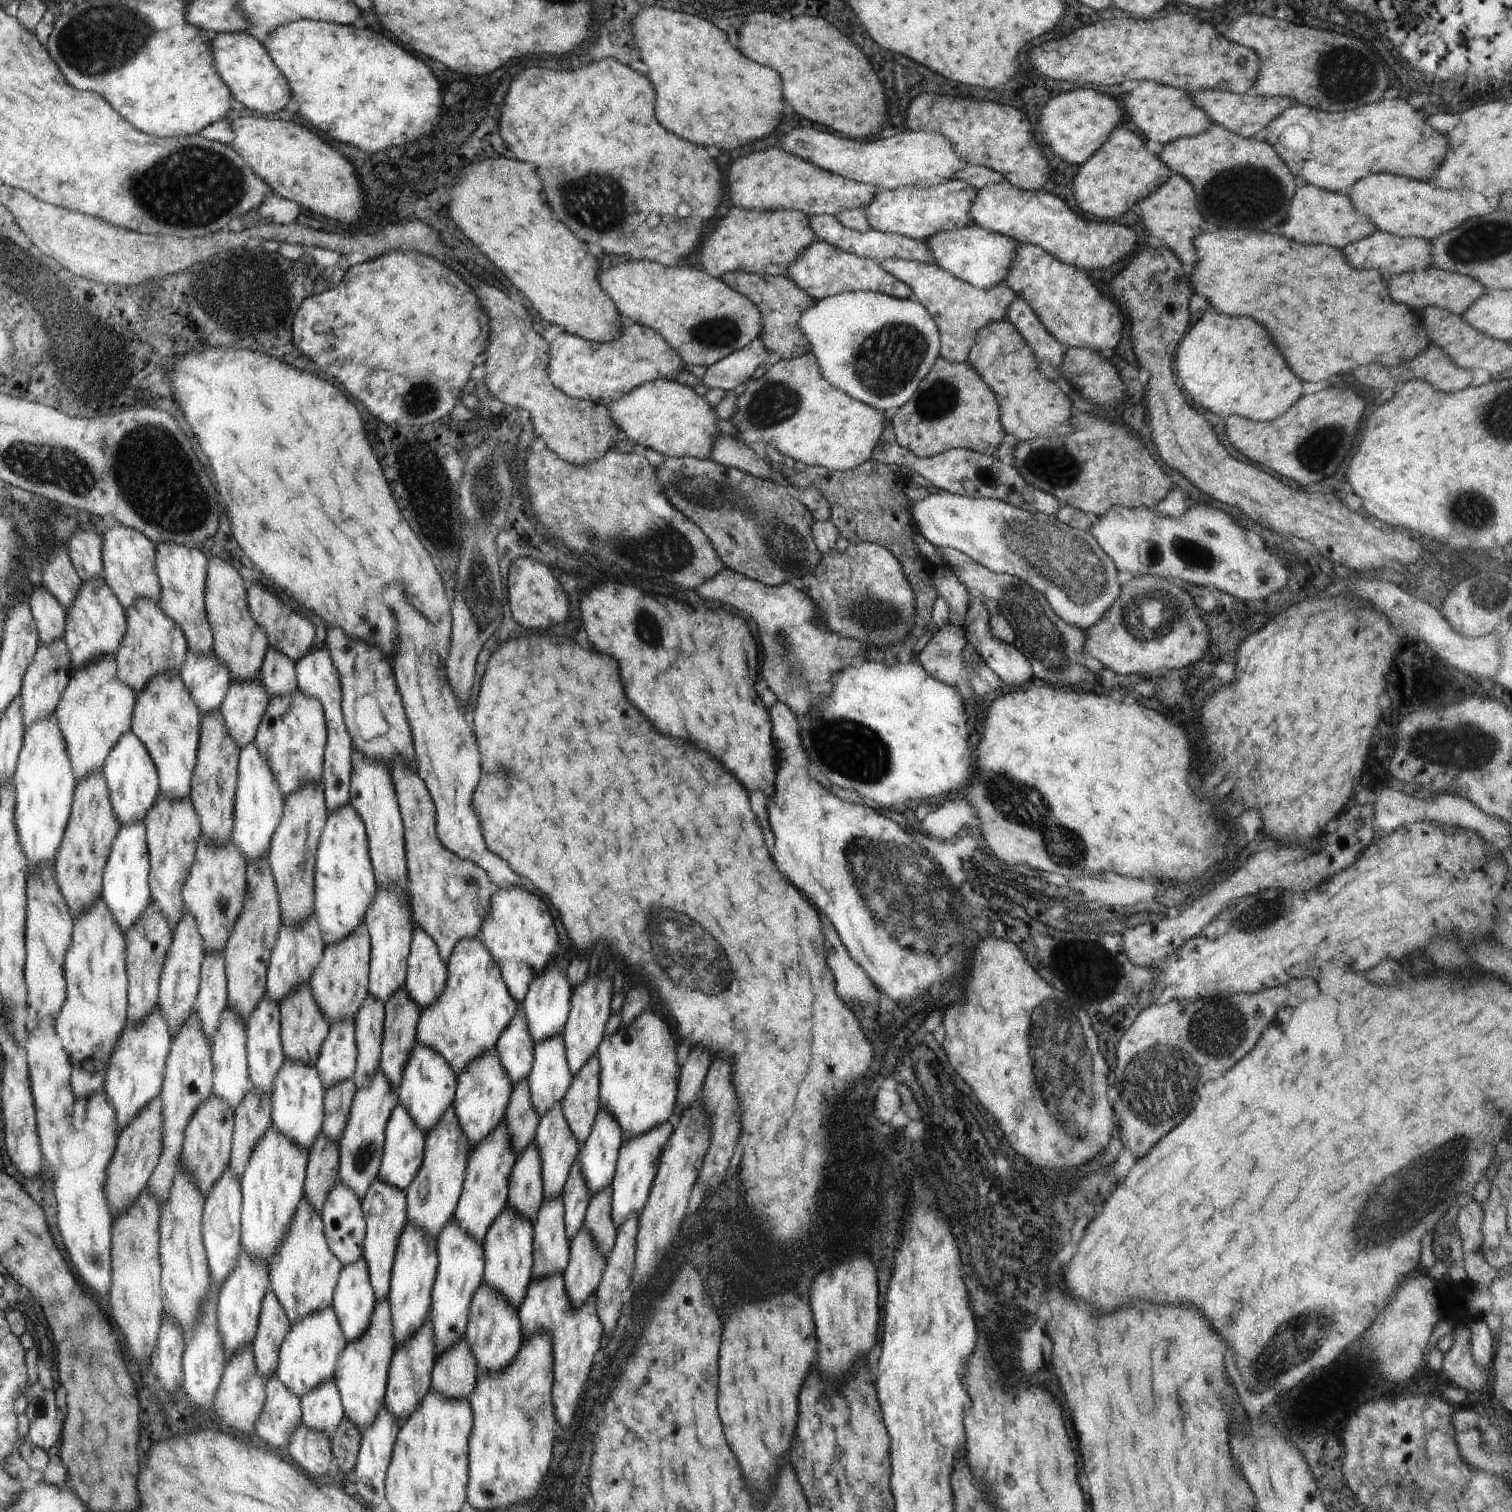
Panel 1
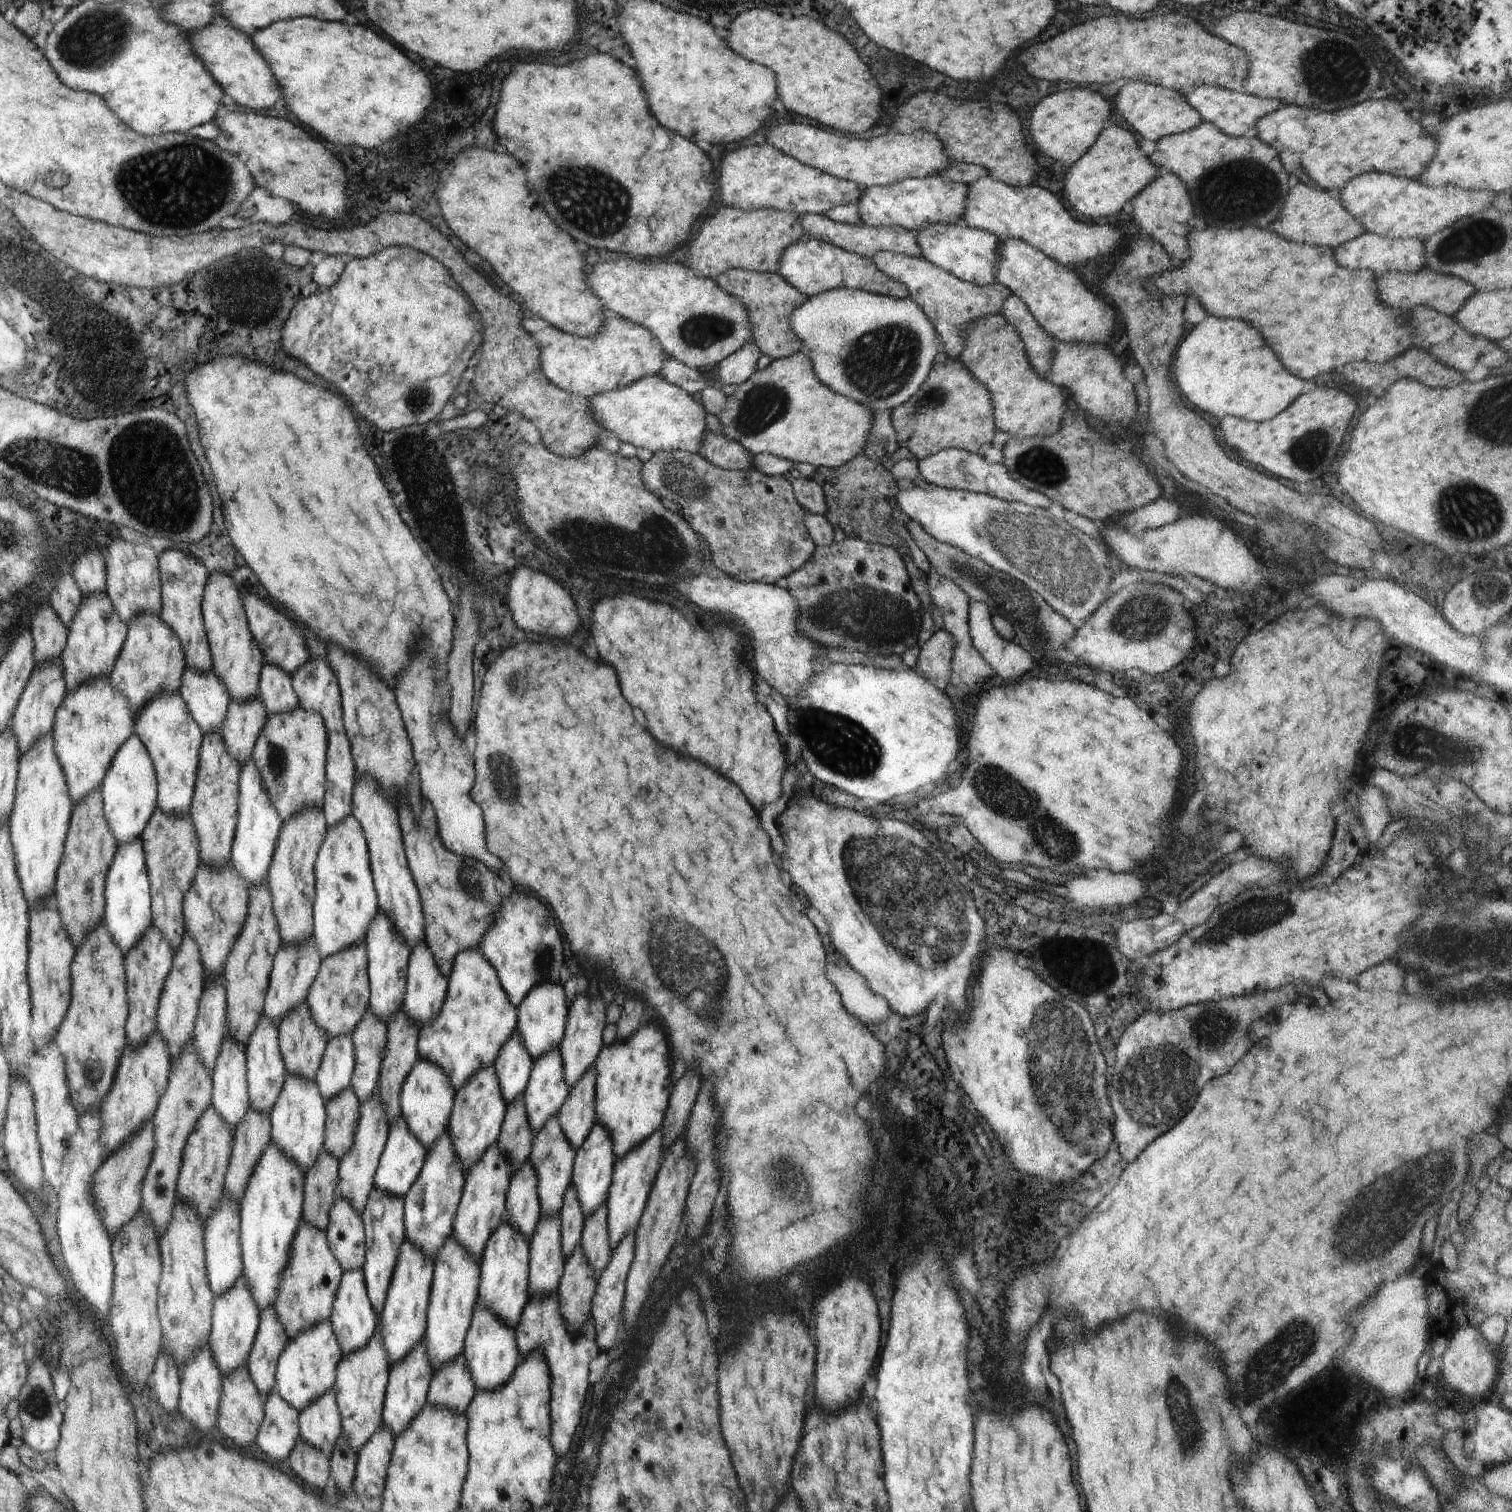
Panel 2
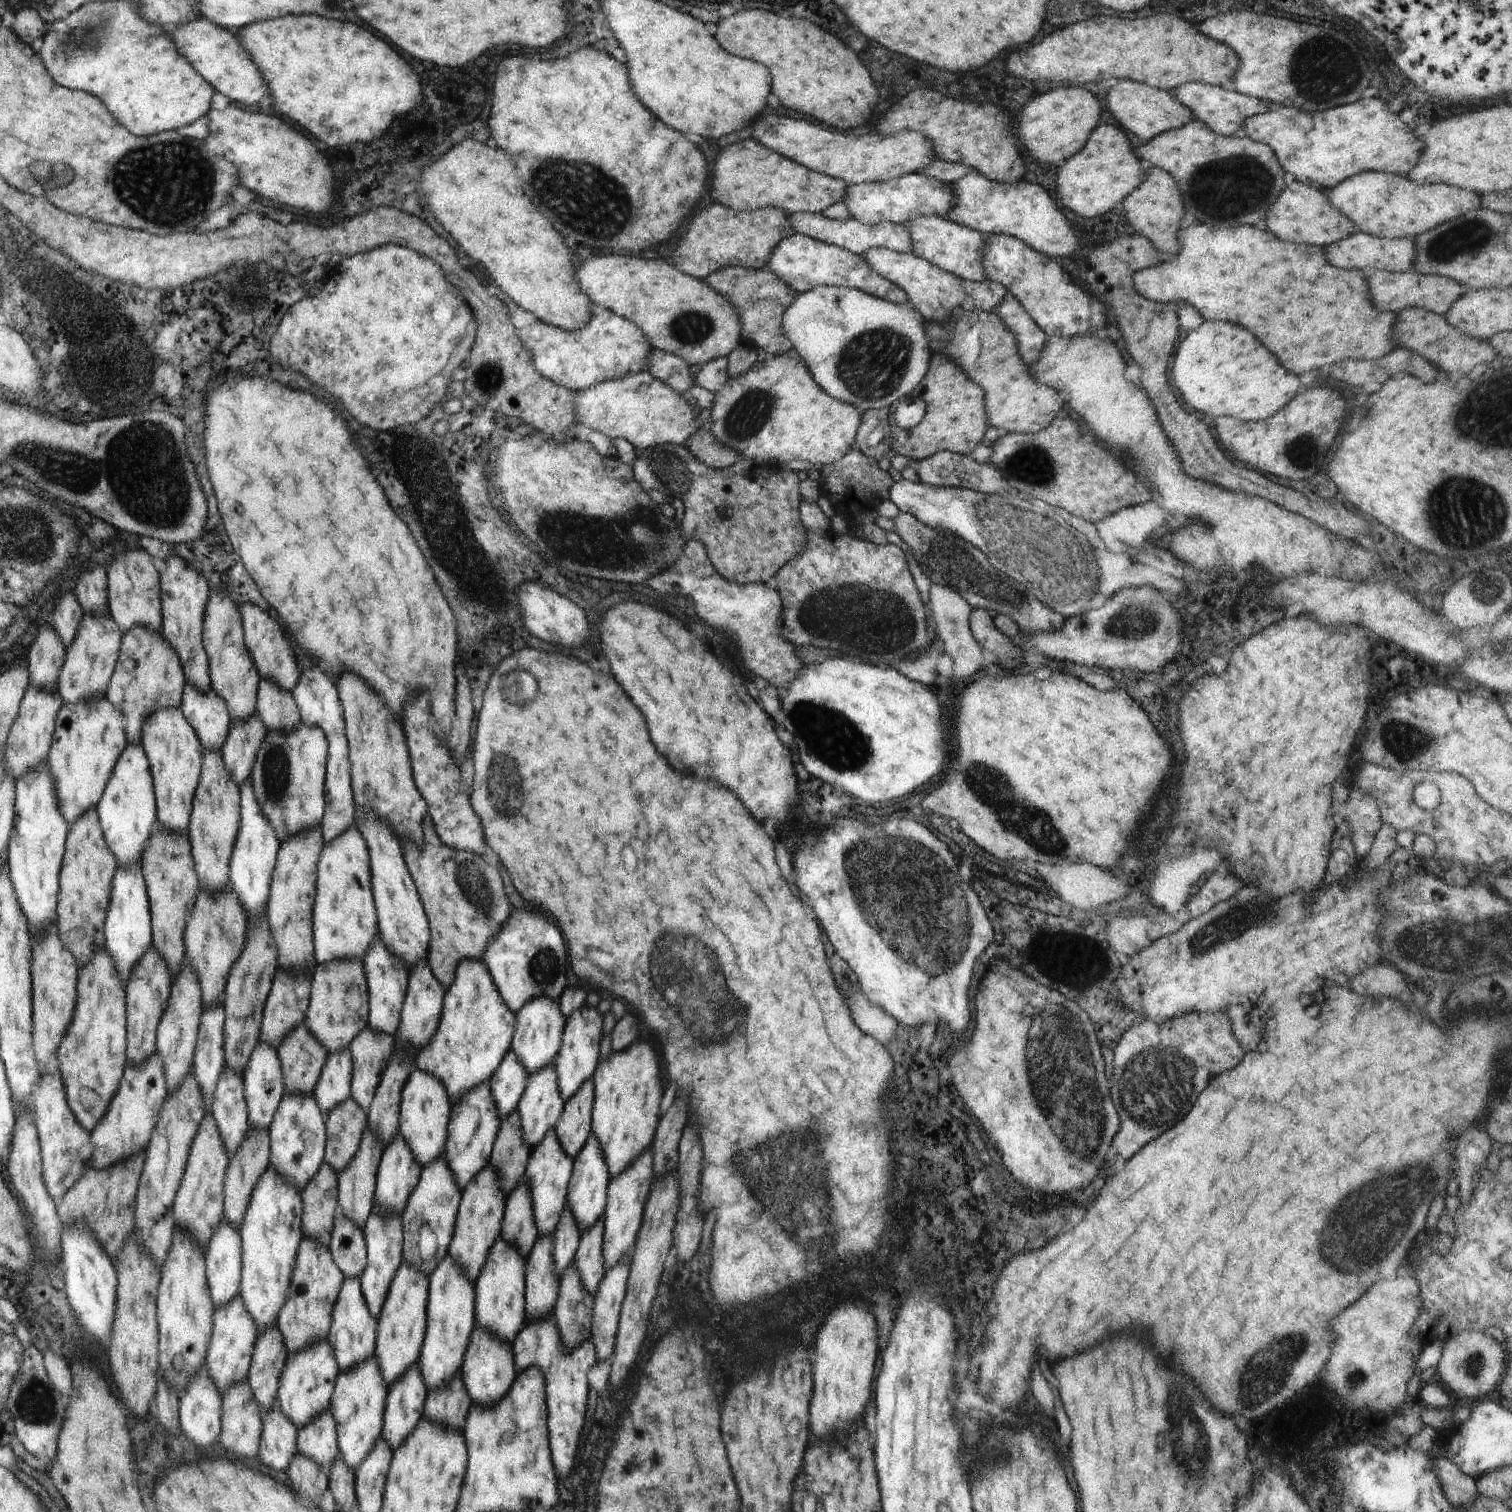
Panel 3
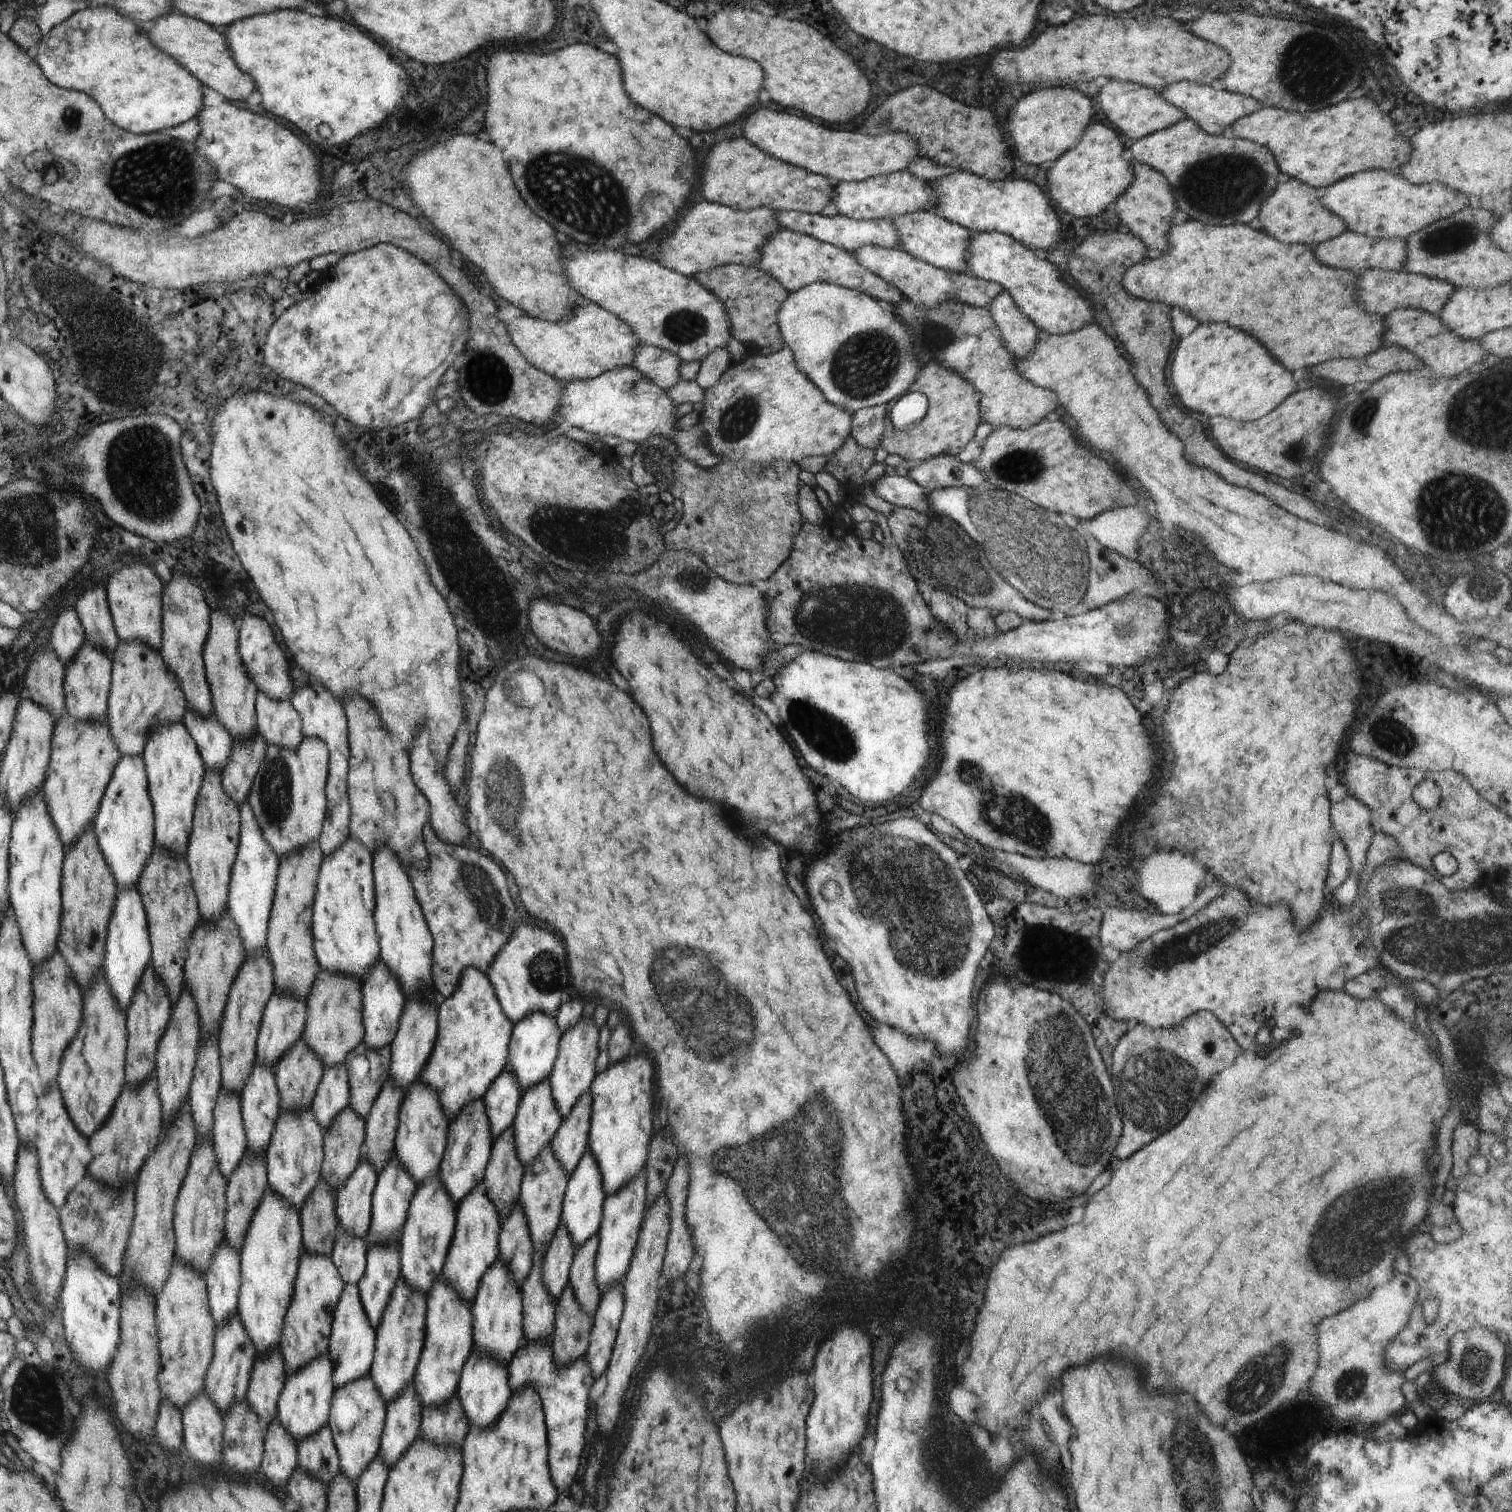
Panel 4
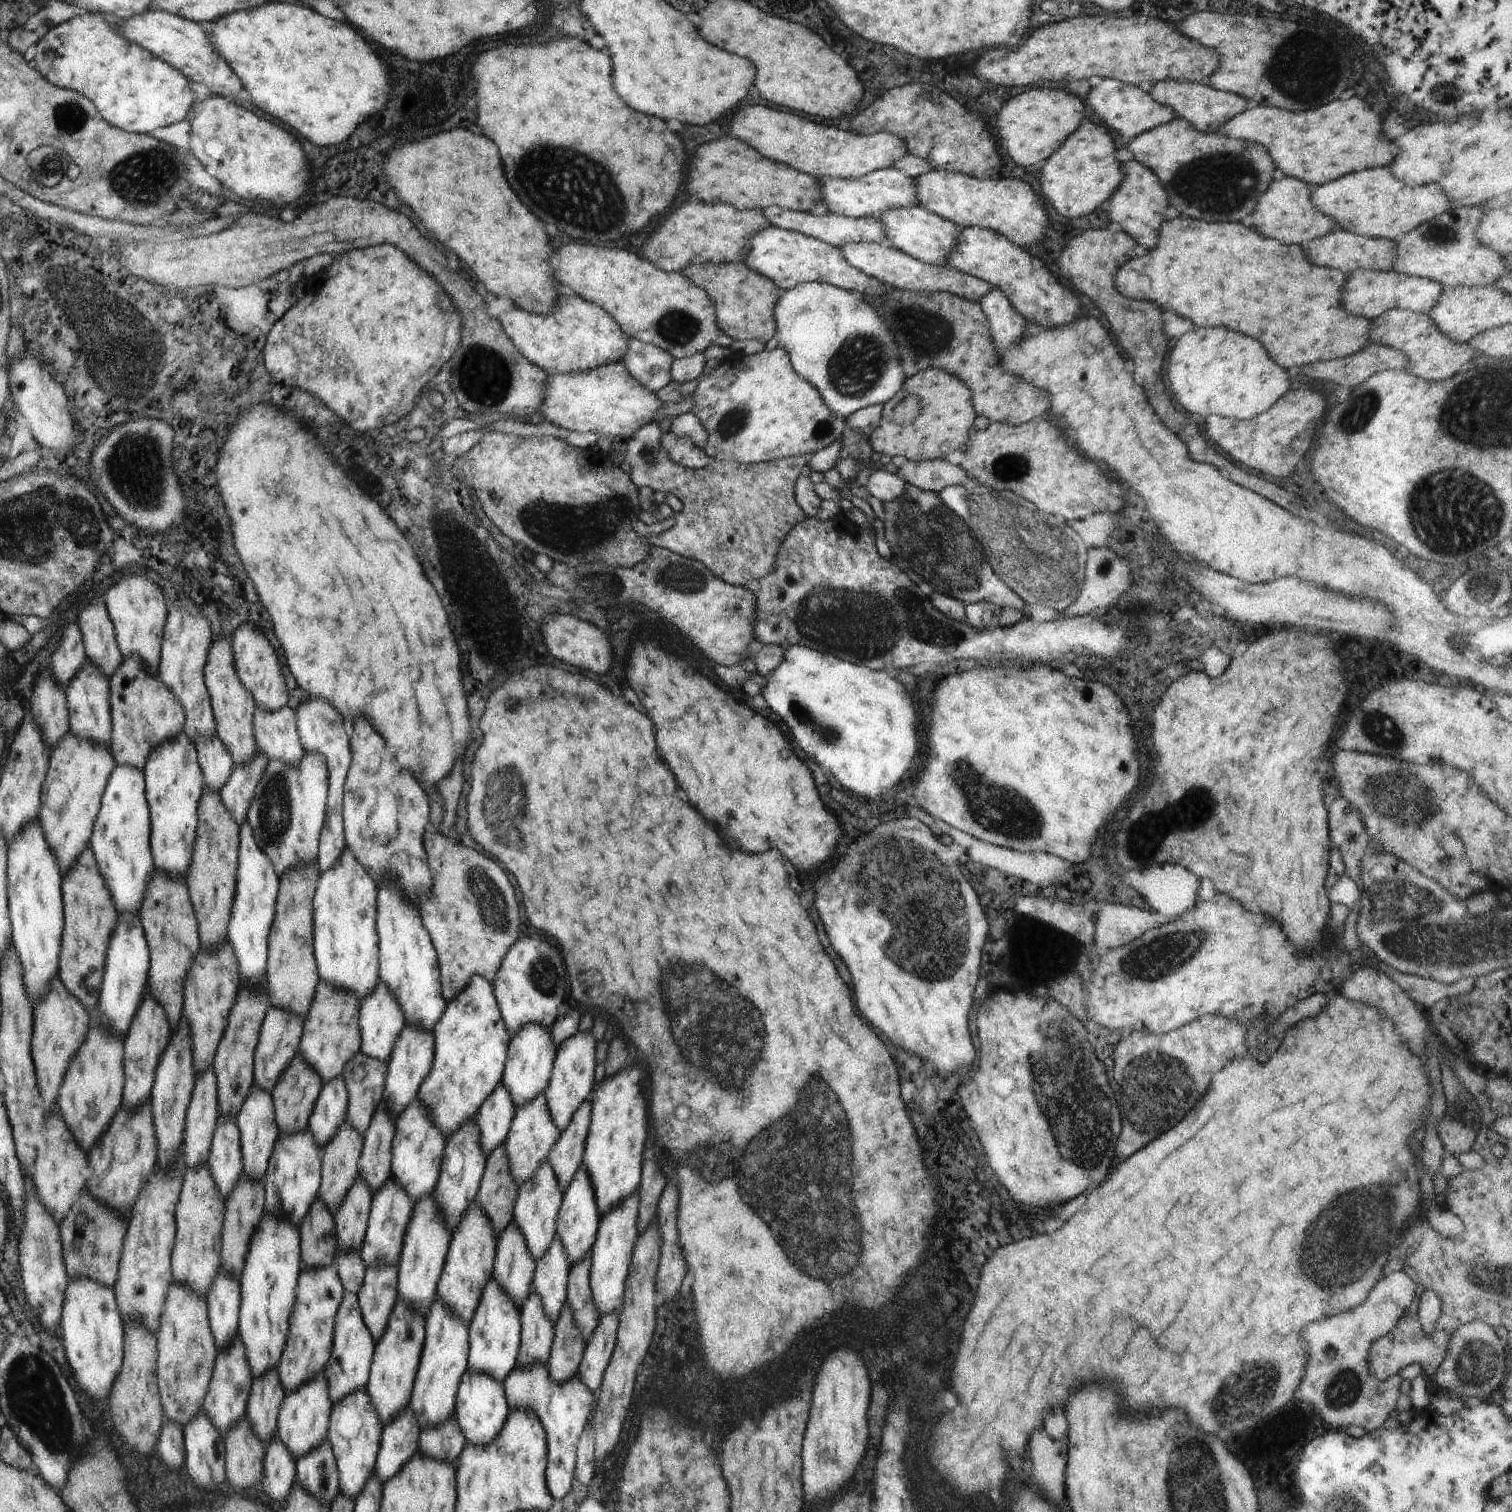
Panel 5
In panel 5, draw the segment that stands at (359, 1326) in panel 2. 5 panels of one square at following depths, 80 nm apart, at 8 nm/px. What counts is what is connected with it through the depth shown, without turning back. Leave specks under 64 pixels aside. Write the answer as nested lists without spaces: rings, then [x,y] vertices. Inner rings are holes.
[[[346,1292],[342,1304],[338,1310],[334,1328],[332,1354],[326,1366],[324,1366],[324,1378],[328,1382],[328,1390],[331,1394],[332,1404],[356,1394],[358,1390],[366,1388],[368,1381],[368,1370],[372,1364],[372,1354],[374,1353],[374,1339],[363,1319],[362,1311],[359,1307],[357,1294]]]

